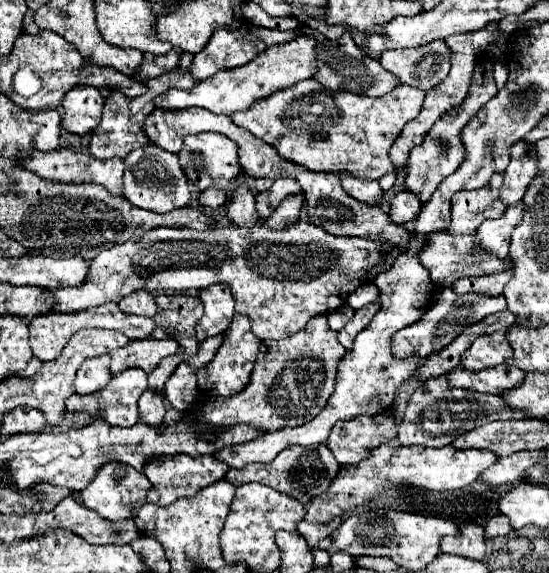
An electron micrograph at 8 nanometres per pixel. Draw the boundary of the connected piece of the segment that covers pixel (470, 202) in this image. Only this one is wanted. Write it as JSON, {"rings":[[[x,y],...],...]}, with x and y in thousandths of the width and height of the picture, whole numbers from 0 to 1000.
{"rings":[[[914,302],[900,305],[893,323],[871,333],[834,333],[823,344],[820,393],[809,407],[820,410],[863,410],[878,386],[903,382],[918,372],[918,358],[907,351],[907,330],[914,323]]]}

